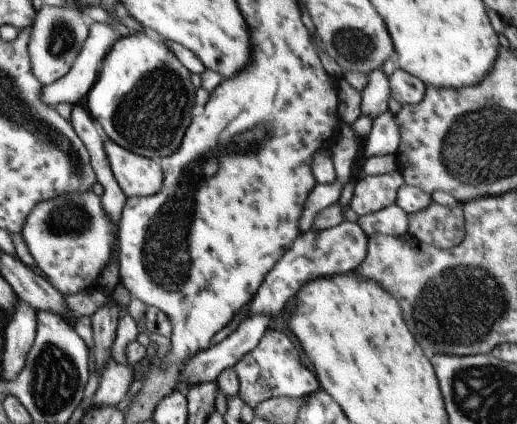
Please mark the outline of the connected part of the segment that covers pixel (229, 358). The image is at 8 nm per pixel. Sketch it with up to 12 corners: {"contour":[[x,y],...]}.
{"contour":[[251,314],[182,368],[191,387],[213,382],[259,344],[269,314]]}

